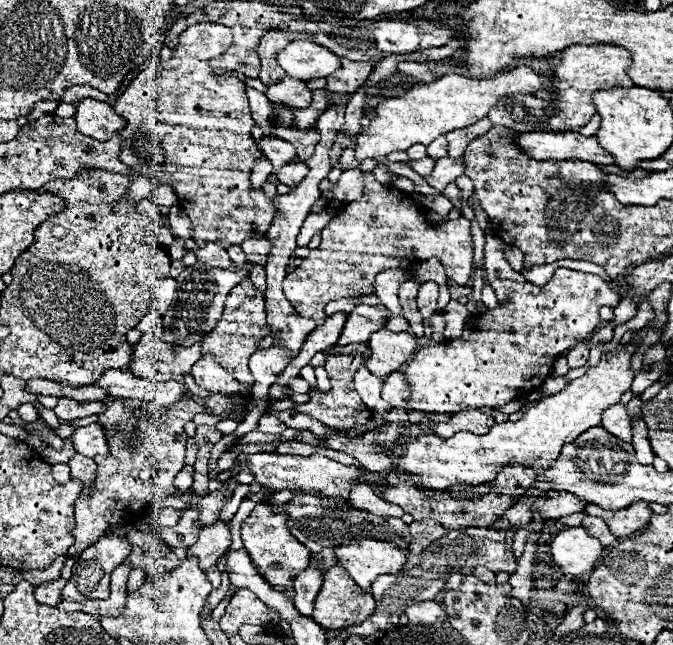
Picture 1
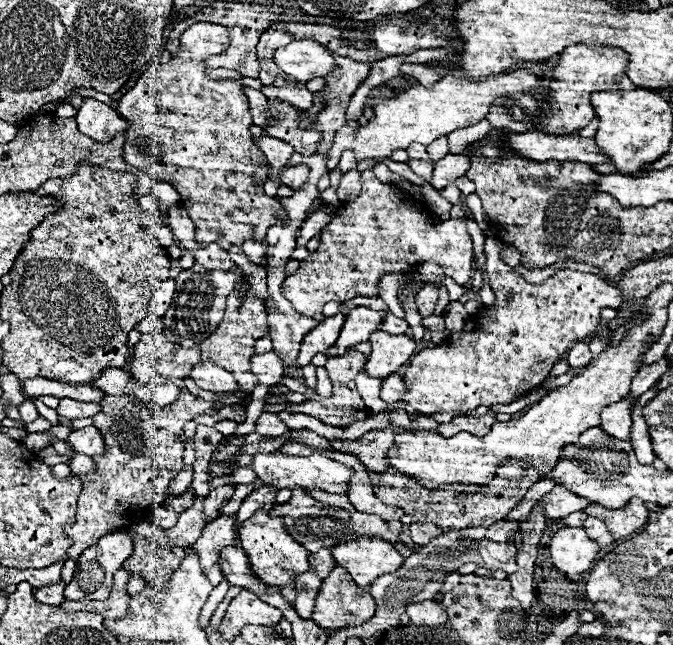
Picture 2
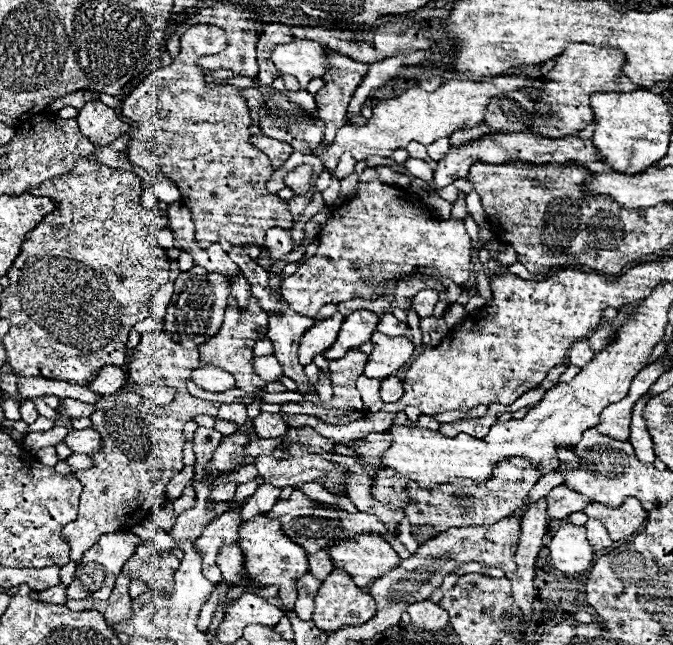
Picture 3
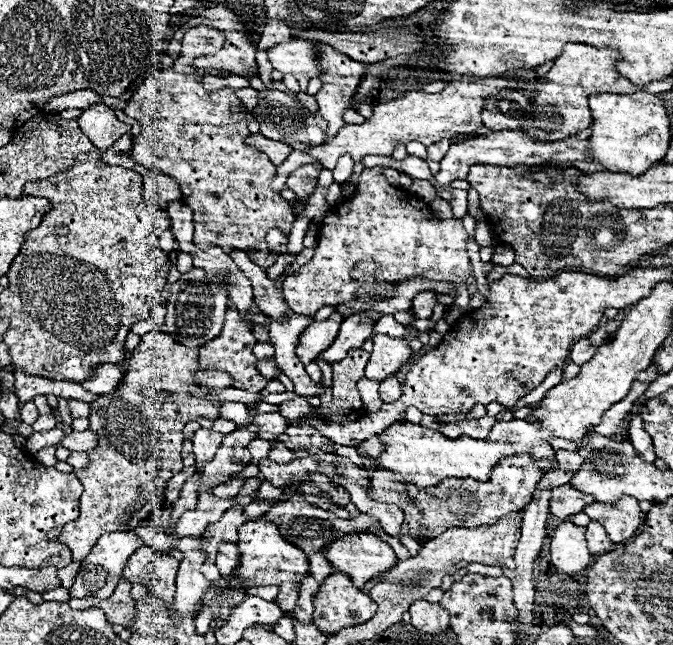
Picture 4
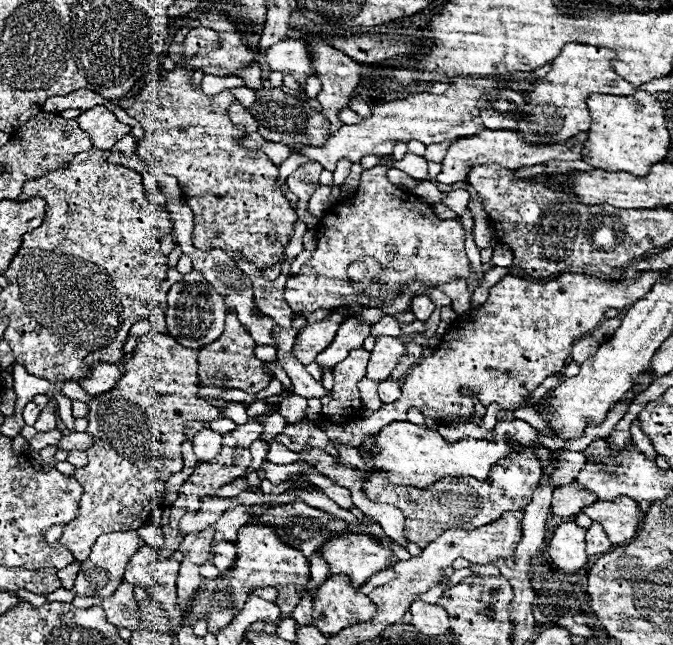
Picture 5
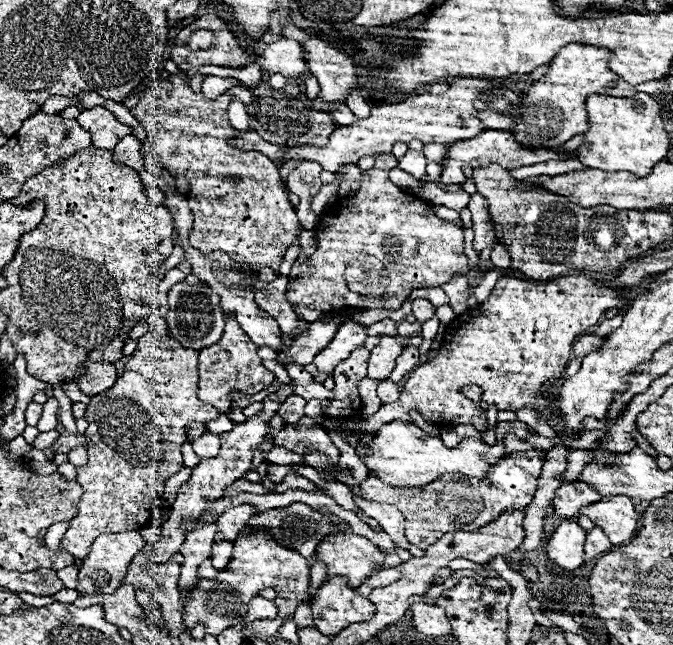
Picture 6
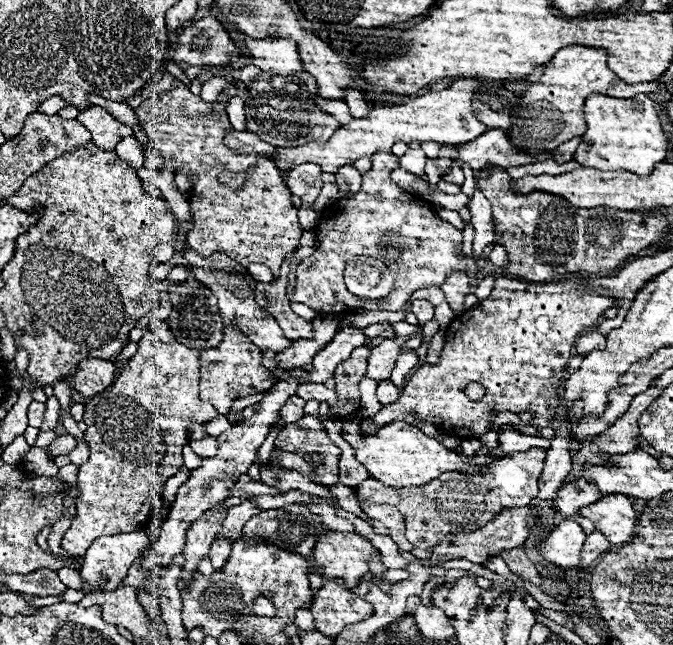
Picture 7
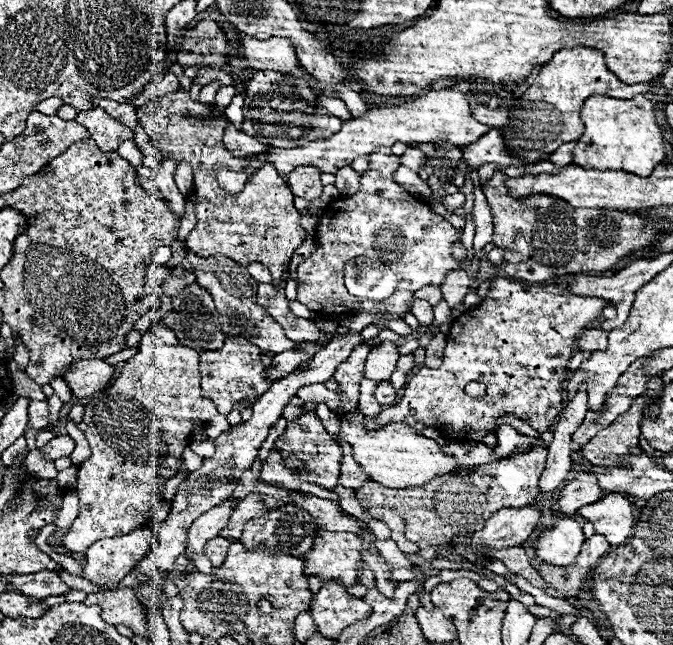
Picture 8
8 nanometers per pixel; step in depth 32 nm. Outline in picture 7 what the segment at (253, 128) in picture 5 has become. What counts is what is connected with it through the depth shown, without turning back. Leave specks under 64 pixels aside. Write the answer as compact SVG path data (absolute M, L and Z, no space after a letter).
M238 96L232 97L227 104L226 113L230 124L235 130L245 131L246 116L244 112L244 100Z

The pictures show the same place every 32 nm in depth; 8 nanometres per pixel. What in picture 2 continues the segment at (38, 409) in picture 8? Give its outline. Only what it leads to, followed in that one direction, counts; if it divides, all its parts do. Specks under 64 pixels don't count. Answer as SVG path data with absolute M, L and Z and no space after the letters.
M24 402L24 404L18 406L18 410L20 410L22 422L34 422L40 416L38 410L36 410L36 406L34 406L34 402Z

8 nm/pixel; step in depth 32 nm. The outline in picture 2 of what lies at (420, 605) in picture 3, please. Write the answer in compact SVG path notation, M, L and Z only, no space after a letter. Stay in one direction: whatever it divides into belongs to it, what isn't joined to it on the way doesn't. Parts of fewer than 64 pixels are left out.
M424 600L424 602L418 602L418 604L410 604L406 608L406 614L410 616L410 622L414 626L442 626L448 620L446 610L434 600Z

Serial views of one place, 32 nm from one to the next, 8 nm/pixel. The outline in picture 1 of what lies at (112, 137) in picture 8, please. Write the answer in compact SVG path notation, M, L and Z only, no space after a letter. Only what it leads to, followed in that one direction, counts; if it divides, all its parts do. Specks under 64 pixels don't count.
M84 98L78 102L74 120L78 130L94 140L106 140L126 126L126 120L118 116L110 104L94 98Z

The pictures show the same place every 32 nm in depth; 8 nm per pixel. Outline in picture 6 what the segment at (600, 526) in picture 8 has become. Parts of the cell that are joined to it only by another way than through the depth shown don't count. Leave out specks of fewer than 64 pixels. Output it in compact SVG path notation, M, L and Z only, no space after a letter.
M628 496L598 500L598 504L590 504L588 508L582 508L580 514L588 516L596 526L600 526L604 534L610 538L610 542L616 546L626 544L628 540L634 538L638 512Z

